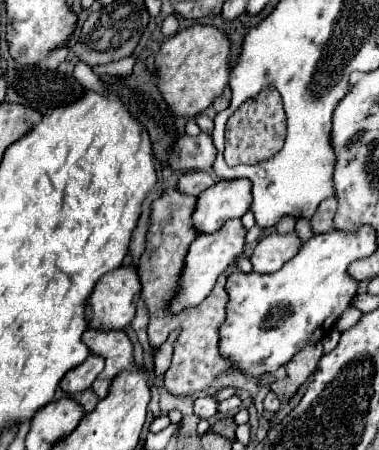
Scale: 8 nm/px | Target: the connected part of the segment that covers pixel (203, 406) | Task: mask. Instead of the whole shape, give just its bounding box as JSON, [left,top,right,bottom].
[195,393,219,419]

